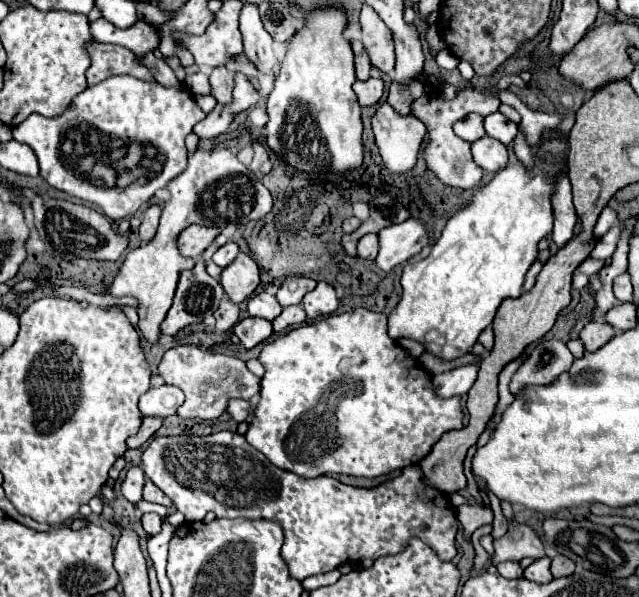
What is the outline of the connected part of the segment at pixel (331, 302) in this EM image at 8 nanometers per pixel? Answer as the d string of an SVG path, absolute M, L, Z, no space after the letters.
M318 282L318 286L304 296L302 306L304 306L308 318L316 320L320 316L332 314L340 306L340 300L328 282Z

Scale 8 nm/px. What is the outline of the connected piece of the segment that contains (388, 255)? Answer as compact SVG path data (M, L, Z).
M408 218L402 224L380 230L378 244L380 250L374 262L384 272L390 272L394 266L416 256L428 244L428 234L424 224L420 224L414 218Z

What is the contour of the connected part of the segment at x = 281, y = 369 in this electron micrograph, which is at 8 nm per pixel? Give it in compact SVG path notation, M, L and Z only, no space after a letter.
M356 308L344 314L334 314L328 318L322 318L314 324L308 326L300 326L294 328L286 334L280 334L274 338L274 342L266 344L264 350L260 352L262 366L266 368L266 374L260 382L260 404L258 410L254 414L254 420L250 422L250 428L246 432L246 442L250 446L254 446L256 450L260 450L272 464L280 464L284 470L296 472L302 478L316 478L316 476L324 476L324 474L350 474L350 476L366 476L366 478L374 478L380 474L388 474L392 470L402 470L410 464L418 464L428 452L430 448L440 440L440 436L448 430L454 428L462 428L462 404L460 398L448 398L448 400L440 400L434 390L432 390L432 382L428 372L420 366L420 362L412 356L406 358L404 348L392 340L388 336L388 326L386 326L386 314L380 312L372 312L368 308Z

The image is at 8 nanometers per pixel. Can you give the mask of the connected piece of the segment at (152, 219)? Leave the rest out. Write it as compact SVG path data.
M152 204L144 210L144 216L142 216L142 224L140 224L140 238L144 242L150 242L152 236L156 234L156 228L158 228L158 220L160 220L160 206L158 204Z

